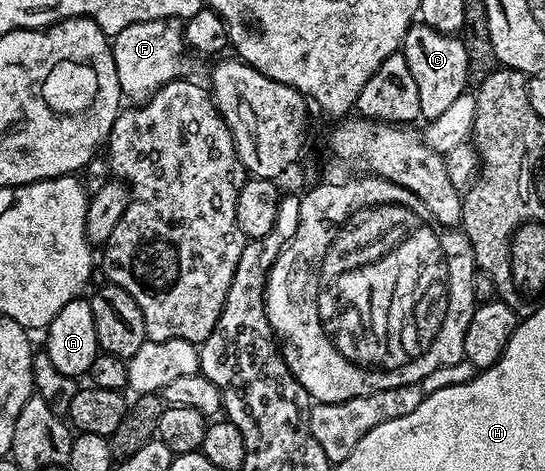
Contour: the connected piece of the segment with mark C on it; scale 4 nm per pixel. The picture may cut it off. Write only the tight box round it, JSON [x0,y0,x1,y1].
[400,21,468,120]

